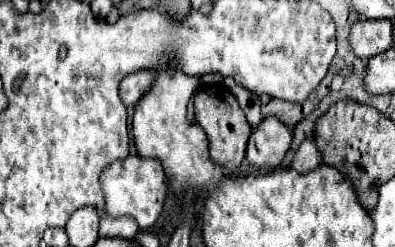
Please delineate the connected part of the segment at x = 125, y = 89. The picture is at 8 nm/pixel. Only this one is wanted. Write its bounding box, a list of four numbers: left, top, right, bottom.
[120,69,154,107]

